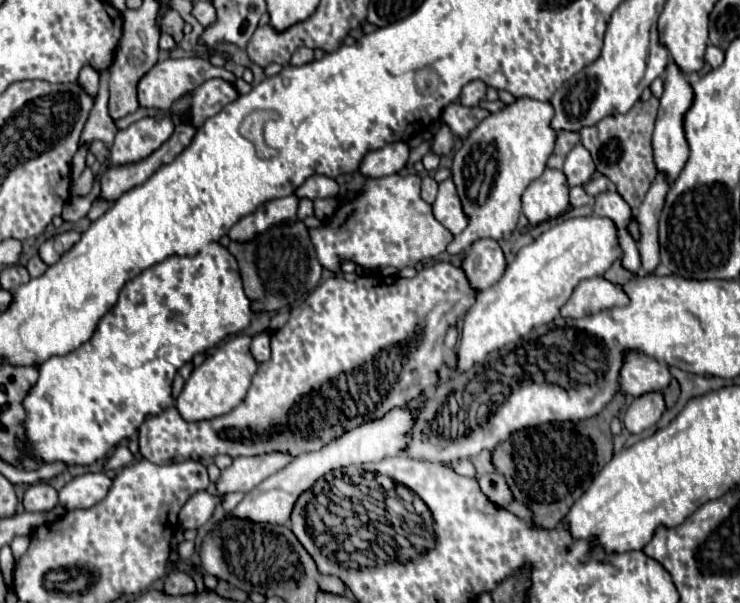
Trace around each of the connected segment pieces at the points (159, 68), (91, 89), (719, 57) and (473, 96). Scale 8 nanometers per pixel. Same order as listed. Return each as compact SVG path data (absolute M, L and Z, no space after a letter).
M168 58L164 62L158 62L138 84L138 100L144 108L156 108L162 112L172 110L172 104L180 100L182 96L192 94L198 86L202 86L210 78L222 78L226 82L234 82L236 76L224 68L212 66L204 58Z
M90 66L82 68L78 82L80 82L80 86L88 92L88 96L96 98L96 94L98 94L98 74L96 74L96 70L92 70Z
M708 46L706 48L706 62L712 66L712 68L718 68L722 62L724 62L724 52L720 50L720 48L716 48L716 46Z
M472 80L462 88L460 102L464 106L476 106L480 100L484 100L484 96L486 96L486 84L482 80Z

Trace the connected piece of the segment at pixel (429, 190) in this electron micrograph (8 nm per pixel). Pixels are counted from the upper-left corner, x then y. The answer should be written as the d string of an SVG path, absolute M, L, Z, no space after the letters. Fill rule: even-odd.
M430 176L422 178L422 198L424 198L424 202L432 204L434 198L436 198L436 192L438 192L438 184L434 182L434 178L430 178Z

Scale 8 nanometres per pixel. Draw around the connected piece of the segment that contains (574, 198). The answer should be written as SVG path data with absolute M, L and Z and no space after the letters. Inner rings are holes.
M572 186L570 188L570 206L586 206L590 202L592 202L592 198L584 192L582 186Z

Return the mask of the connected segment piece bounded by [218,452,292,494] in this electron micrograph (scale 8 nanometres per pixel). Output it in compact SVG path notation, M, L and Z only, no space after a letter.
M268 452L268 456L240 456L234 458L230 468L222 470L222 478L218 482L218 492L250 492L262 480L276 474L280 468L288 466L292 456L284 456L284 452Z

